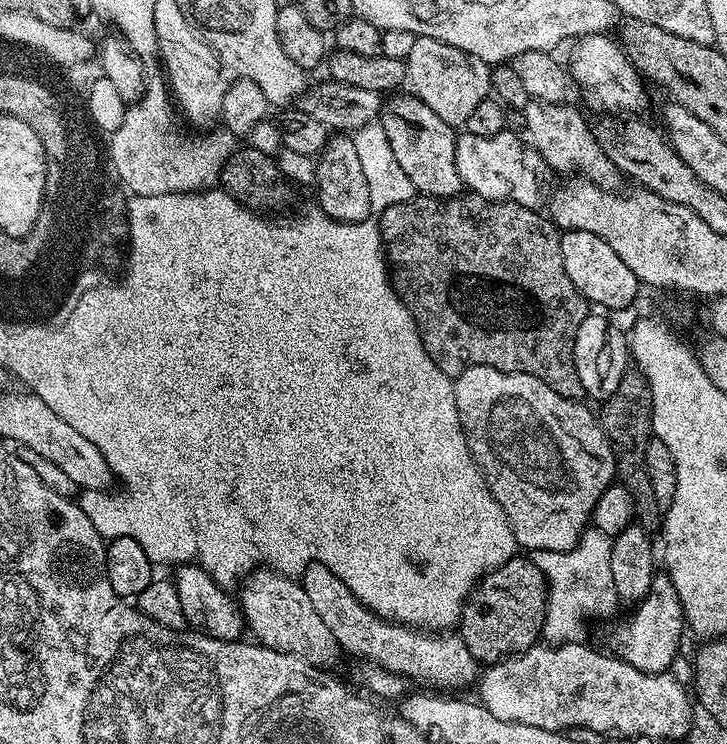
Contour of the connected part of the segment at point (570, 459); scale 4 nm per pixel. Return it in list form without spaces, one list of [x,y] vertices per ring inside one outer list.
[[[485,364],[467,368],[461,376],[455,377],[454,387],[456,389],[456,405],[460,415],[460,427],[464,429],[464,441],[468,443],[468,449],[472,452],[476,465],[480,467],[480,472],[484,475],[484,481],[488,484],[489,490],[492,491],[494,498],[502,506],[502,510],[508,519],[508,525],[512,527],[517,545],[521,549],[533,548],[533,553],[536,554],[570,550],[580,541],[581,536],[589,527],[592,512],[596,509],[596,503],[602,498],[604,491],[617,479],[616,461],[618,456],[608,436],[600,426],[597,413],[592,413],[587,408],[587,403],[560,396],[558,390],[546,386],[546,382],[542,382],[530,374],[503,372]]]

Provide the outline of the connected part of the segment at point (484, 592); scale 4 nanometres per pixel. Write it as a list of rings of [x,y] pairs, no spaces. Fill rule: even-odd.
[[[523,555],[511,556],[505,564],[488,573],[476,585],[460,613],[458,635],[481,665],[499,664],[527,652],[541,639],[548,613],[548,580],[535,559],[527,560]]]

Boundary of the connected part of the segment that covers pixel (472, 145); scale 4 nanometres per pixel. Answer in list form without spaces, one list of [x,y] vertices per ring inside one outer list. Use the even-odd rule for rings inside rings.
[[[464,130],[457,135],[456,169],[461,185],[487,200],[513,200],[515,204],[536,208],[540,200],[540,168],[539,155],[529,150],[515,132],[505,130],[493,136],[479,136]]]

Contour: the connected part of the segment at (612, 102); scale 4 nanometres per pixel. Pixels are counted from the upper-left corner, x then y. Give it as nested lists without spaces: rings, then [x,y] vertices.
[[[601,34],[598,36],[581,36],[571,41],[572,49],[568,52],[566,59],[566,71],[570,77],[571,83],[580,87],[582,95],[588,99],[588,104],[592,108],[601,108],[604,112],[628,112],[624,114],[636,114],[640,107],[647,102],[648,96],[644,93],[646,87],[636,67],[628,60],[628,55],[620,47],[615,39],[611,40],[611,35]]]

